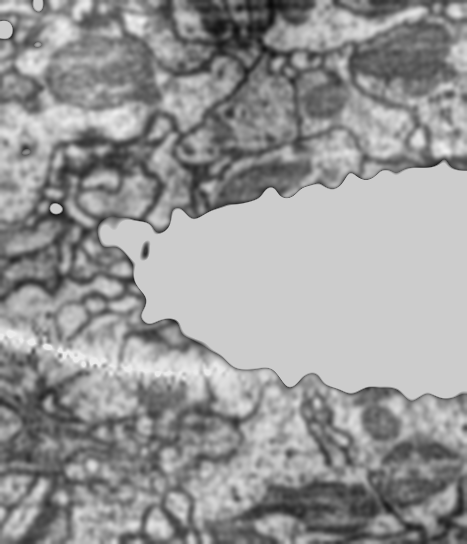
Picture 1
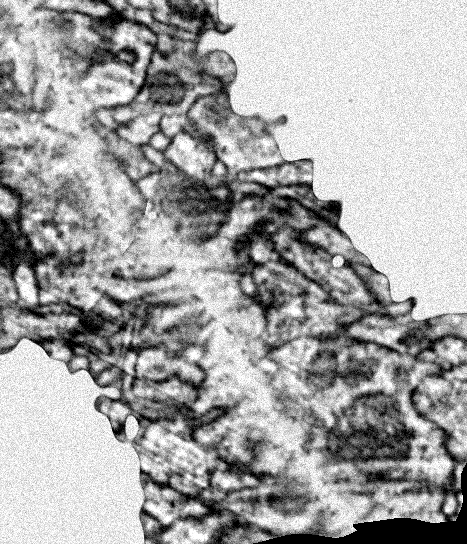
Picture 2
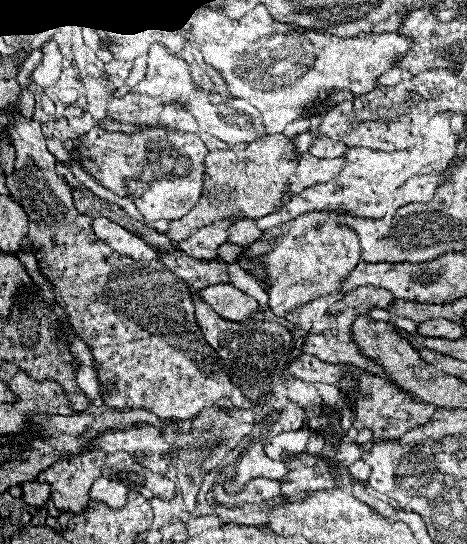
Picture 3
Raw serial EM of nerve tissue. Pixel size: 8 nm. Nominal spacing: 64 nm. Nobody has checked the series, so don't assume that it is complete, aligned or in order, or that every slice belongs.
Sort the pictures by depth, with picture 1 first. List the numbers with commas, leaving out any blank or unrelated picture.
1, 2, 3

